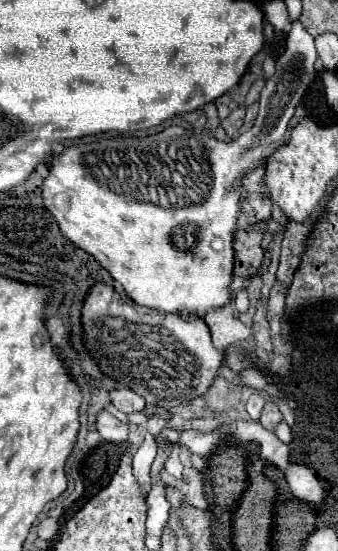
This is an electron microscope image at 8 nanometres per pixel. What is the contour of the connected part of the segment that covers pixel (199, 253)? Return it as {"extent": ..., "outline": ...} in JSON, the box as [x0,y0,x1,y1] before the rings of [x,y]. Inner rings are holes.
{"extent":[42,22,316,318],"outline":[[[292,22],[286,52],[278,58],[276,72],[260,94],[260,112],[254,128],[230,142],[216,140],[204,130],[194,134],[184,126],[168,126],[146,138],[112,136],[66,148],[50,164],[50,172],[42,184],[44,204],[58,220],[62,234],[78,248],[92,254],[140,306],[172,314],[184,310],[204,318],[208,310],[228,304],[234,272],[232,238],[240,212],[242,178],[264,164],[264,158],[284,144],[294,108],[316,76],[316,58],[314,38],[306,32],[302,22]]]}

